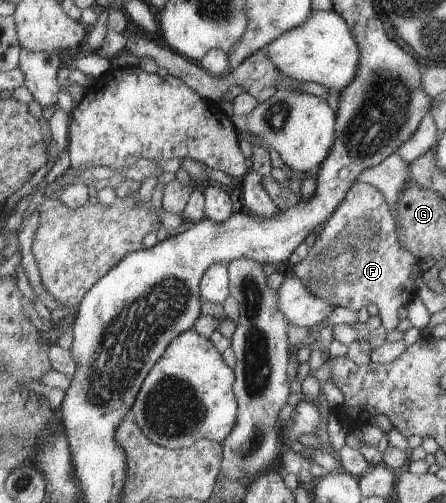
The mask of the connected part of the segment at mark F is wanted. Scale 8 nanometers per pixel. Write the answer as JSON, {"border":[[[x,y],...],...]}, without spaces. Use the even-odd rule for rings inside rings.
{"border":[[[356,182],[340,207],[324,227],[317,232],[316,242],[301,264],[289,269],[290,276],[300,278],[308,290],[318,297],[328,298],[336,307],[354,311],[375,304],[388,332],[398,327],[396,311],[416,299],[412,270],[418,258],[403,248],[395,214],[385,195],[376,186]]]}

